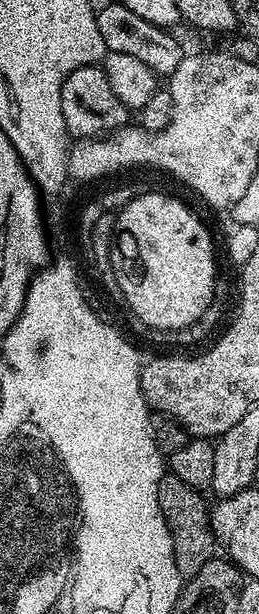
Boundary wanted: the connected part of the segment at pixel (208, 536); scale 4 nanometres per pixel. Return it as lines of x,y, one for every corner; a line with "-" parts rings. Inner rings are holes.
166,474
158,482
158,506
162,510
162,518
166,518
166,526
170,530
170,538
174,546
174,566
178,566
181,578
190,578
206,566
217,555
216,535
212,532
212,517
209,501
204,501
201,489
186,486
182,478

